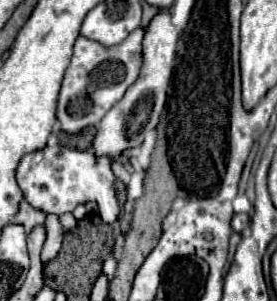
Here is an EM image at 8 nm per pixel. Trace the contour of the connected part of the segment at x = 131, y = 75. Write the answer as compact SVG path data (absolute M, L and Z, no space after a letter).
M136 28L122 44L104 48L102 44L80 36L76 40L76 50L72 62L64 74L56 118L60 130L68 134L78 134L86 126L96 126L106 112L124 96L126 88L134 84L142 66L142 36L144 28Z

